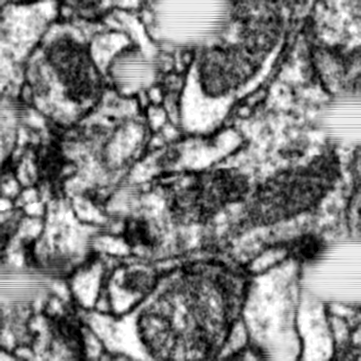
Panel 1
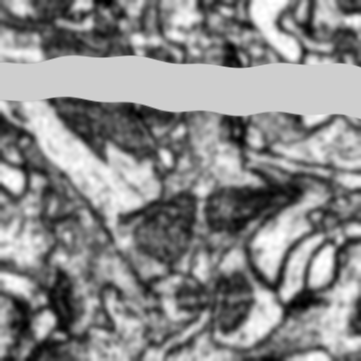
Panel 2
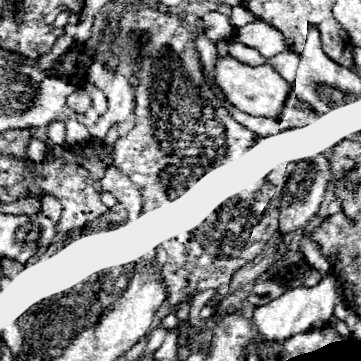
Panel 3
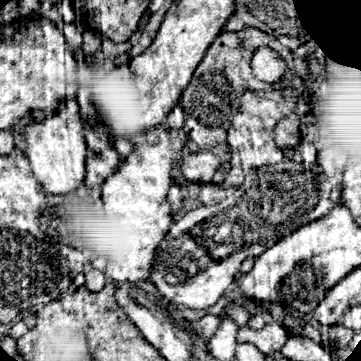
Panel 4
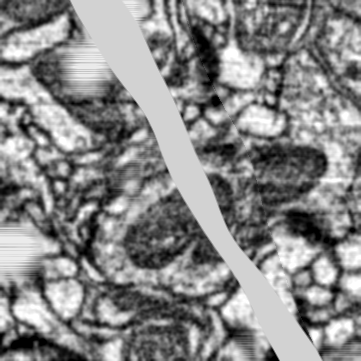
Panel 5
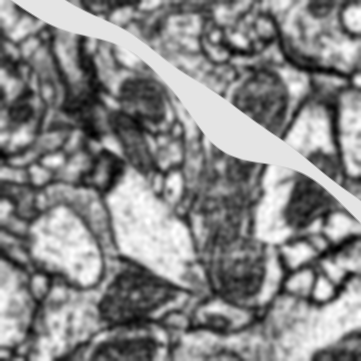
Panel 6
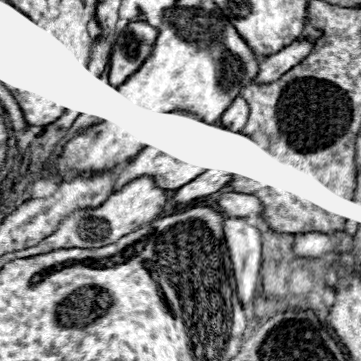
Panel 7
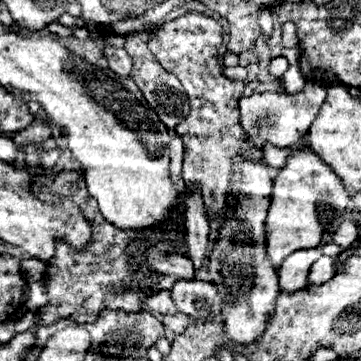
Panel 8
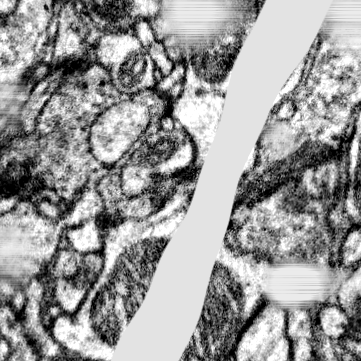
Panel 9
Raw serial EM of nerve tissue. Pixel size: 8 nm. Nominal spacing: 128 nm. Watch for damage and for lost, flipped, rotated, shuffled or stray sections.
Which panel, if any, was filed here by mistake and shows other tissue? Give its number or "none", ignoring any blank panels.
7

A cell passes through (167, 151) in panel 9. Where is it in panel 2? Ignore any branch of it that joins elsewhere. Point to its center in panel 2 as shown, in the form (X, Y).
(337, 146)

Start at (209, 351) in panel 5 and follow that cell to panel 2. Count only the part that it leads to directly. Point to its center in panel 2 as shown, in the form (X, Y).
(201, 268)

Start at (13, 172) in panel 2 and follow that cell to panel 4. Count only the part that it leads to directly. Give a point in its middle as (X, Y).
(65, 8)

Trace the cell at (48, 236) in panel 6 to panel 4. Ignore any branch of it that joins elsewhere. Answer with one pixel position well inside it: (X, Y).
(56, 152)

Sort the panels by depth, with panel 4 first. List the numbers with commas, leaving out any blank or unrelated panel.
4, 6, 8, 2, 3, 5, 1, 9

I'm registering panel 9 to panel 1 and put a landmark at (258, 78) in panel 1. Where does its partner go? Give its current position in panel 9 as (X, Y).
(293, 84)

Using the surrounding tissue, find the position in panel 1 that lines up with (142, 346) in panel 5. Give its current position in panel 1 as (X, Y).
(168, 324)

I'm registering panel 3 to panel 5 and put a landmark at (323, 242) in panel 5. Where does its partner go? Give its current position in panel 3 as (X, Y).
(246, 47)

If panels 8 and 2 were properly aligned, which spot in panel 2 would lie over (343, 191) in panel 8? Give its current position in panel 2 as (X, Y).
(341, 188)

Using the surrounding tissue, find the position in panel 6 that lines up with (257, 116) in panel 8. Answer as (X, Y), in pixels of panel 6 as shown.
(250, 94)

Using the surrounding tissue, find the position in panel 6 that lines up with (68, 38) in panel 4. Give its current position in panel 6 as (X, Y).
(5, 175)

